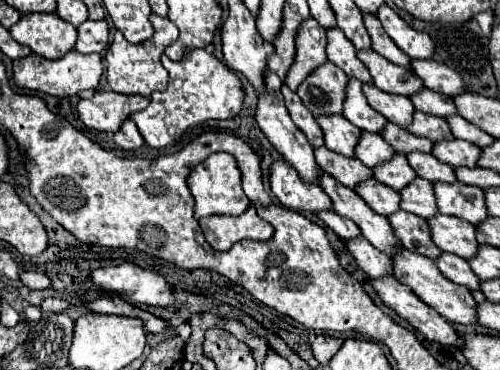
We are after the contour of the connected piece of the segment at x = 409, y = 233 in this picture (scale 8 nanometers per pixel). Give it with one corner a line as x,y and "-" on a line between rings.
406,211
392,213
388,219
390,219
392,229
396,231
396,237
402,241
402,245
406,249
410,249
418,255
424,255
432,261
436,261
442,255
442,249
438,249
432,241
430,225
426,219
406,213

